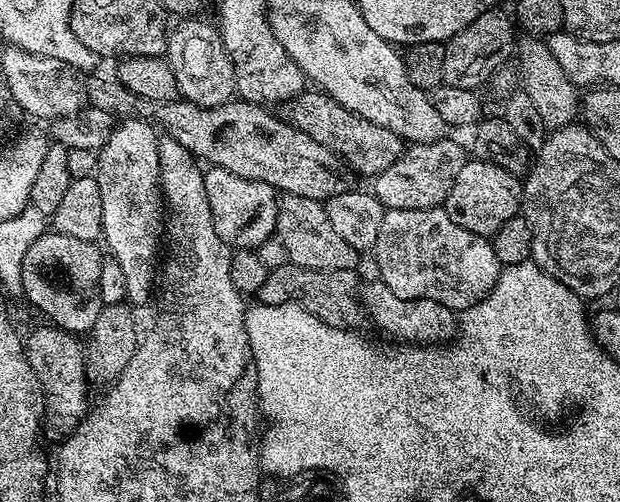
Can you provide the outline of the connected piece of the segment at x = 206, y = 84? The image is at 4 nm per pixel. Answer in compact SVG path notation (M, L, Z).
M182 18L175 28L173 25L164 56L174 75L177 95L201 108L215 108L226 104L235 95L232 62L224 50L217 27L213 23L192 19Z

